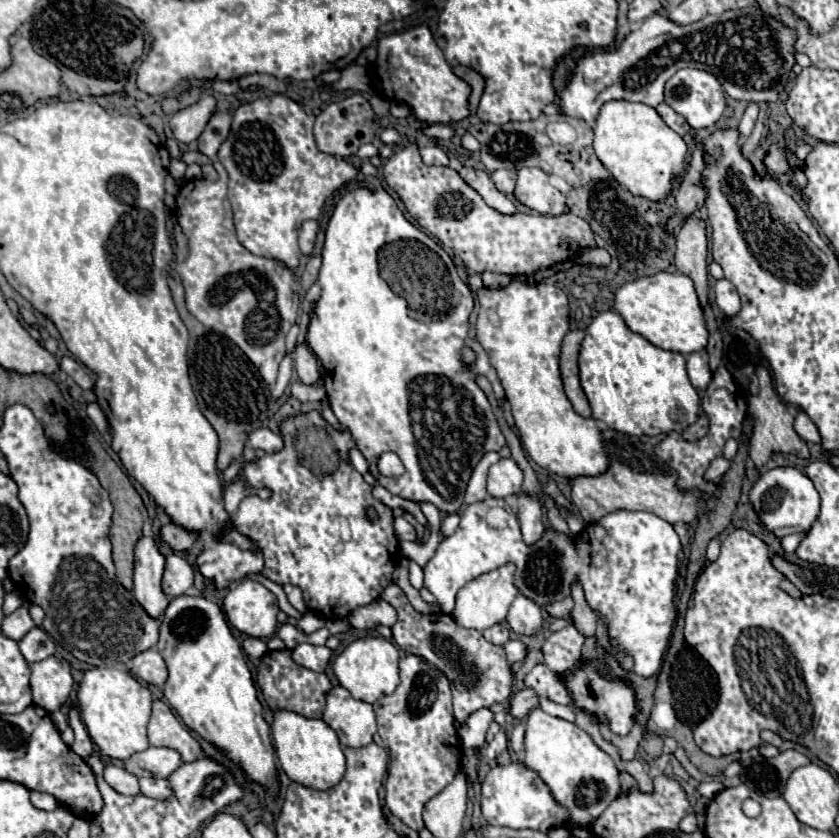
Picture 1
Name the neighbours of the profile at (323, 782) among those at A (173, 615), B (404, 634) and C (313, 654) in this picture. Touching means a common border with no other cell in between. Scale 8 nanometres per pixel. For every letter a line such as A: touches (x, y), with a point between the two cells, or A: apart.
A: touches (273, 746)
B: apart
C: apart

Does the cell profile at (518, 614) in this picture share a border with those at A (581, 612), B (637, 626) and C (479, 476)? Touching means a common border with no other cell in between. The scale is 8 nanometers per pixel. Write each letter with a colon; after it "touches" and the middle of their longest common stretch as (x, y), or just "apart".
A: apart
B: touches (530, 599)
C: apart

